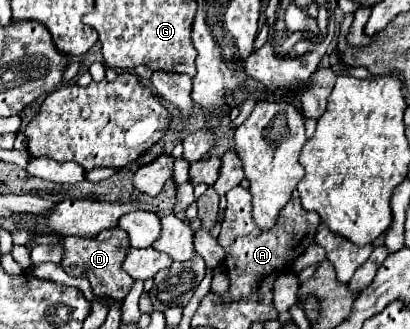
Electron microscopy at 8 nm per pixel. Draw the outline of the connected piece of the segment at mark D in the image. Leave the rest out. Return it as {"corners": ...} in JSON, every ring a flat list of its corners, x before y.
{"corners":[[120,227,116,229,110,229,110,231,102,231,98,237,94,239,82,239,82,237,62,237,64,241,64,271,72,277,86,277,92,285,92,291,94,295,98,297,112,297,112,299,118,299,122,301,134,279,126,275,126,271,122,269,122,263,124,263,124,255,128,253,128,233]]}

